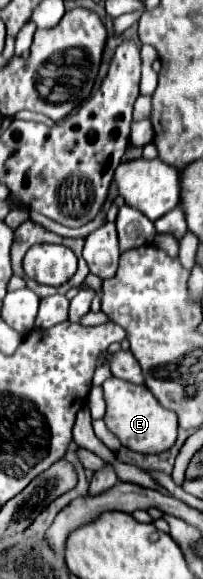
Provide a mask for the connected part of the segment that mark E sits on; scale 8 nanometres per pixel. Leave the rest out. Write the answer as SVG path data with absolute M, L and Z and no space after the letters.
M107 378L103 382L103 396L107 412L103 416L107 428L121 440L121 444L133 452L141 454L161 454L169 450L177 440L177 414L159 404L159 400L147 390L147 386L137 386L121 378Z

